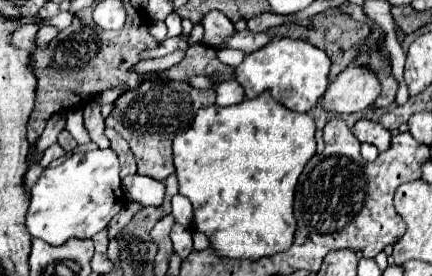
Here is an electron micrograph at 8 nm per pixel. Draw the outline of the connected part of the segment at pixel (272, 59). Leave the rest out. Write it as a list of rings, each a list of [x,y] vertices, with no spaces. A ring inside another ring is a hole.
[[[273,38],[267,46],[251,52],[237,66],[237,82],[245,88],[247,98],[255,98],[261,92],[271,90],[273,98],[281,102],[285,108],[295,112],[311,110],[327,90],[327,76],[331,70],[331,58],[321,48],[313,46],[309,40],[293,40],[293,38]]]

